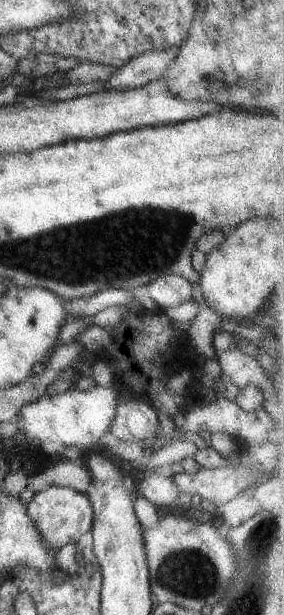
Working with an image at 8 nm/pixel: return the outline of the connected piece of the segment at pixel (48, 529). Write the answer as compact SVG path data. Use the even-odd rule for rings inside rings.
M51 485L47 488L41 487L37 491L32 501L27 505L28 517L36 525L38 533L42 535L44 543L48 543L50 549L59 550L68 543L75 543L90 531L93 521L93 507L88 496L66 486Z

